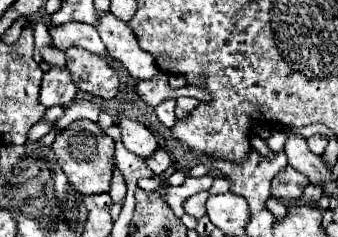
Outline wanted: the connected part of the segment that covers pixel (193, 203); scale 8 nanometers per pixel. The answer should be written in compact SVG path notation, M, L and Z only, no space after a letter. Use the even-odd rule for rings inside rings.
M198 192L194 196L190 196L186 202L184 202L184 210L186 214L194 216L194 218L202 218L206 214L206 198L208 198L208 192Z

